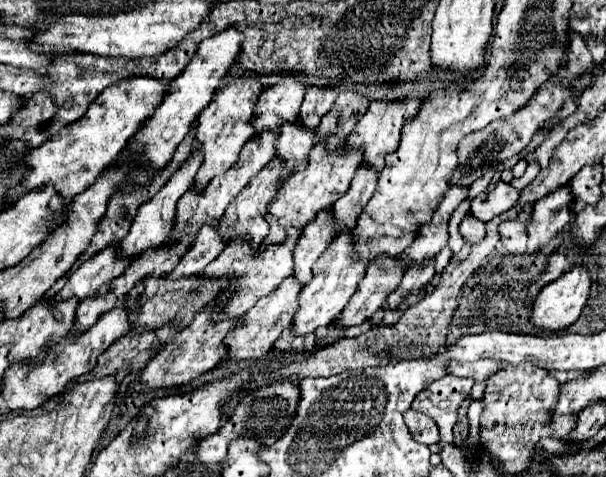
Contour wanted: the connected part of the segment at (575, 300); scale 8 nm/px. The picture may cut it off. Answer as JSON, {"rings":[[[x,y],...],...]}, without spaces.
{"rings":[[[574,266],[572,270],[568,270],[560,278],[556,278],[556,282],[550,282],[540,290],[540,294],[534,300],[530,320],[534,322],[536,328],[548,330],[548,332],[558,332],[578,320],[582,308],[588,302],[588,296],[590,296],[590,272],[588,272],[588,268]]]}

